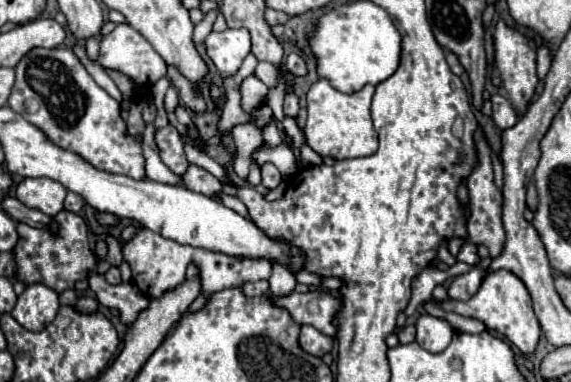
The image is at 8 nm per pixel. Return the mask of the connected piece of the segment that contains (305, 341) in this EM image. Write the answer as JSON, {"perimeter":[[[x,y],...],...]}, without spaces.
{"perimeter":[[[303,325],[303,327],[301,327],[299,345],[301,345],[309,355],[323,357],[325,353],[331,351],[331,347],[333,347],[333,337],[323,335],[321,331],[317,331],[317,329],[311,327],[311,325]]]}

